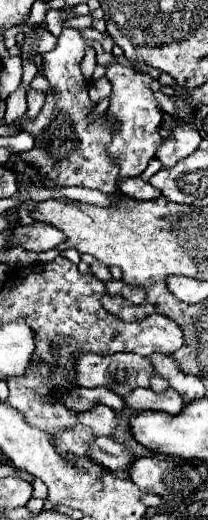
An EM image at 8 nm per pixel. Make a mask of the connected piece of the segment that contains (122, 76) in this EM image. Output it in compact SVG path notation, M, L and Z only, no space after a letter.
M94 41L94 51L98 53L98 63L100 65L106 65L108 71L106 71L106 77L112 81L112 95L110 95L110 107L108 107L108 115L116 121L120 121L120 129L112 135L112 143L108 145L108 153L112 155L112 159L118 163L120 167L120 175L118 175L118 181L120 179L126 179L126 177L138 177L142 175L142 171L148 167L150 159L154 157L156 153L156 147L162 143L162 137L158 135L158 125L162 121L162 113L158 109L158 103L156 103L156 97L150 89L150 77L148 75L142 75L142 73L136 73L134 69L130 67L124 67L120 65L112 53L106 53L102 49L102 45L98 41Z

